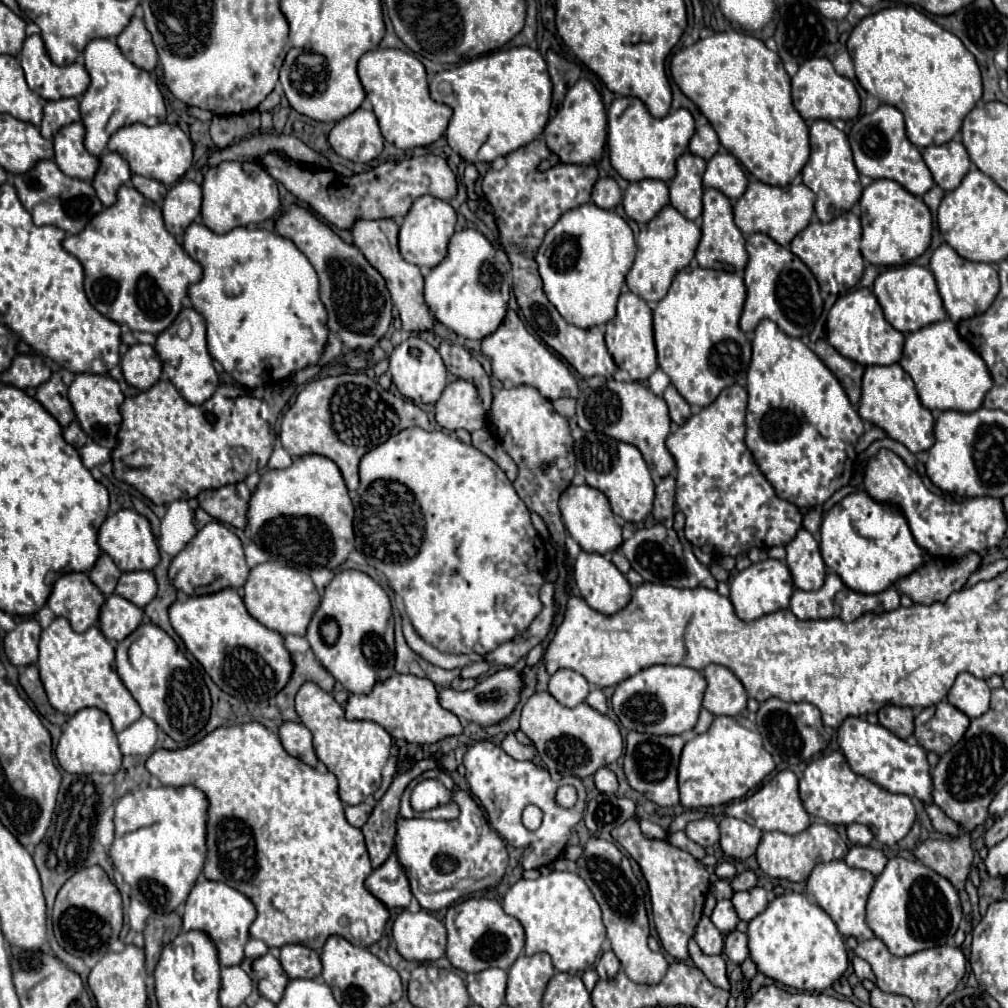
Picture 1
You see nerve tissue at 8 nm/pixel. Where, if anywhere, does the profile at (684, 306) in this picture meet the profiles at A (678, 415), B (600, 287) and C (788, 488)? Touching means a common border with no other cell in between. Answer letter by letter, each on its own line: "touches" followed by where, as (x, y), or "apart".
A: touches (680, 393)
B: apart
C: touches (751, 356)

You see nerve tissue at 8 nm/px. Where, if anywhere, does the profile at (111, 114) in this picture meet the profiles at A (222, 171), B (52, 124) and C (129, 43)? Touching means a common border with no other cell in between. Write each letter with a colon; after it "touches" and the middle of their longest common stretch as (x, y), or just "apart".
A: apart
B: touches (79, 110)
C: touches (130, 60)

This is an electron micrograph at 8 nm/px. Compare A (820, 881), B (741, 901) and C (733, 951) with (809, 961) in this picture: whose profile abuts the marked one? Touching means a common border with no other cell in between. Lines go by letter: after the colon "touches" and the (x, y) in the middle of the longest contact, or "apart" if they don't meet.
A: touches (827, 913)
B: touches (761, 912)
C: touches (748, 946)

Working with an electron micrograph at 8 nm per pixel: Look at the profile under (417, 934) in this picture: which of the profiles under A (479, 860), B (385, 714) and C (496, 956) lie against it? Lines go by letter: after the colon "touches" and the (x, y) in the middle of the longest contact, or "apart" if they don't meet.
A: touches (429, 910)
B: apart
C: touches (447, 935)

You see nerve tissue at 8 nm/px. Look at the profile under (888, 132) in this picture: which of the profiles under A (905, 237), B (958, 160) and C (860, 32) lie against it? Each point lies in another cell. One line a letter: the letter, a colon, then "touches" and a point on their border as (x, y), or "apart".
A: touches (899, 184)
B: touches (927, 166)
C: touches (904, 124)

